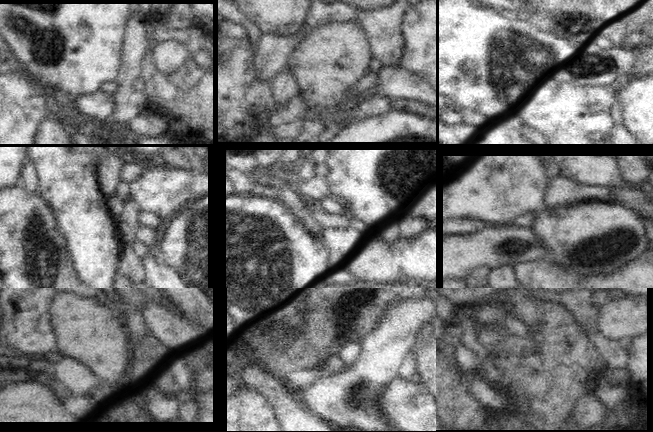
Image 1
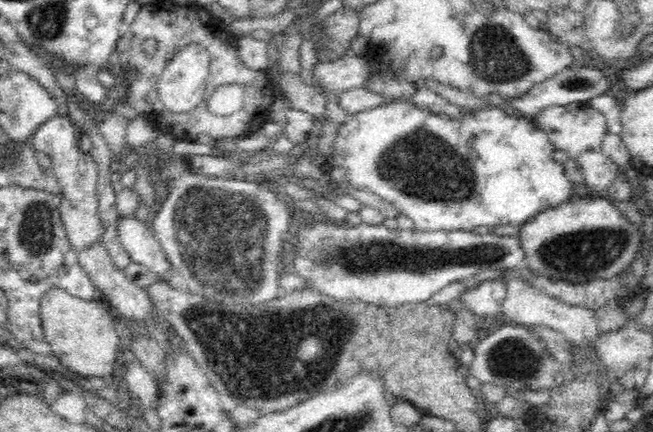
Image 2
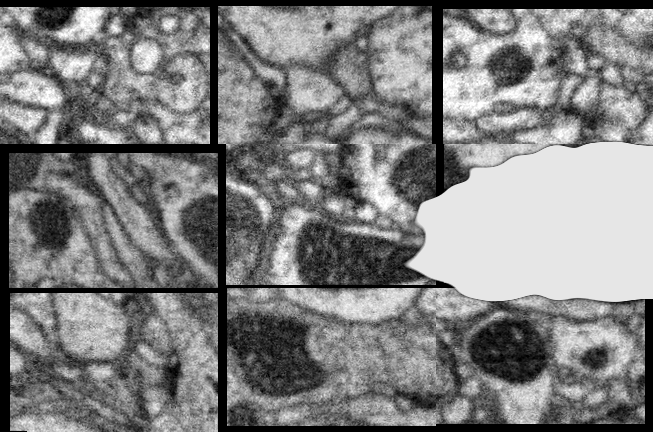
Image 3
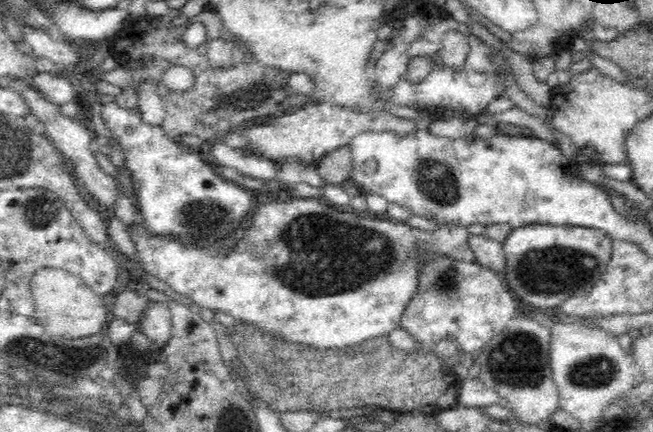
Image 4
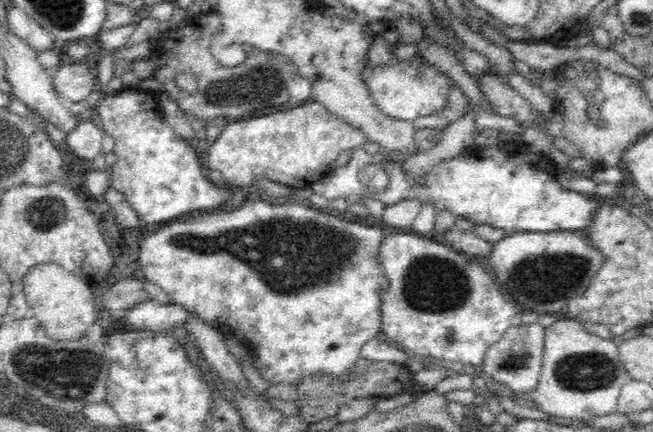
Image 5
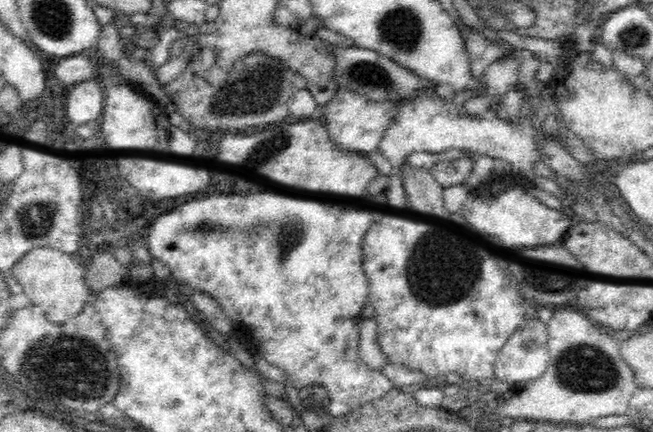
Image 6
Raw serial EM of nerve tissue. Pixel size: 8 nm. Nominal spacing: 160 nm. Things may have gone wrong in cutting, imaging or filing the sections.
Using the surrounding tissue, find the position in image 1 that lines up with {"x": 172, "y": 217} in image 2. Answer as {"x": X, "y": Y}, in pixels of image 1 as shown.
{"x": 172, "y": 227}

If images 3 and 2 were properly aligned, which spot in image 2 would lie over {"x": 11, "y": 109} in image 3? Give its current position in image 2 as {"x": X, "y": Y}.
{"x": 22, "y": 114}

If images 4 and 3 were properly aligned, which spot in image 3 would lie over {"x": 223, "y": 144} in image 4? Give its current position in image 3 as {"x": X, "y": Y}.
{"x": 234, "y": 144}

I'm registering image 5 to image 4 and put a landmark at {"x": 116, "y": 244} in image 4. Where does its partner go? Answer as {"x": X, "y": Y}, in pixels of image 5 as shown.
{"x": 118, "y": 241}

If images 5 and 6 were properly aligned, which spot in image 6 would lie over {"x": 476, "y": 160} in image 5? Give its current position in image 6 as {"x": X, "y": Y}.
{"x": 479, "y": 175}

